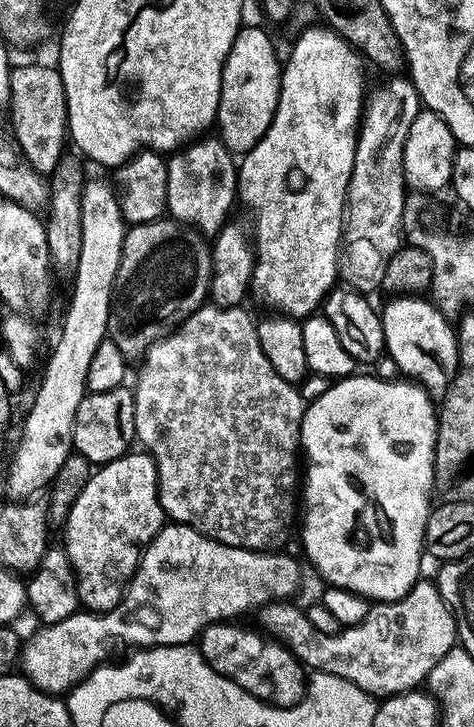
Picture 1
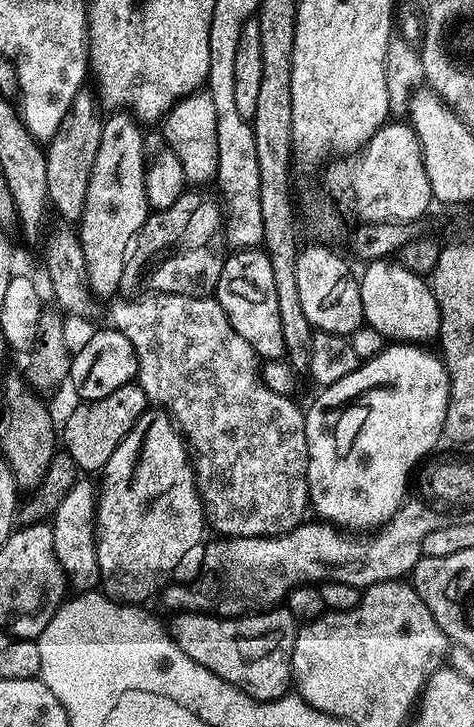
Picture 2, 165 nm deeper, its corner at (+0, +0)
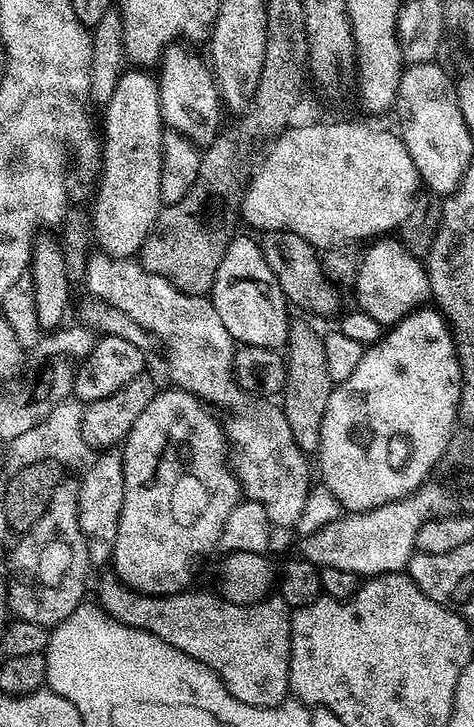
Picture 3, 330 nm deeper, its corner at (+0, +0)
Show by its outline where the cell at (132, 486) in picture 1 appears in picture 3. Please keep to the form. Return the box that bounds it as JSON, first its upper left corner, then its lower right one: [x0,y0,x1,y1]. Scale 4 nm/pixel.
[110,386,242,596]

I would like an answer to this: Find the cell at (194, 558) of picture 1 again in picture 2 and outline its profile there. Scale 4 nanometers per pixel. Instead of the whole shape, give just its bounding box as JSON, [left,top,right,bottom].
[162,508,432,617]

